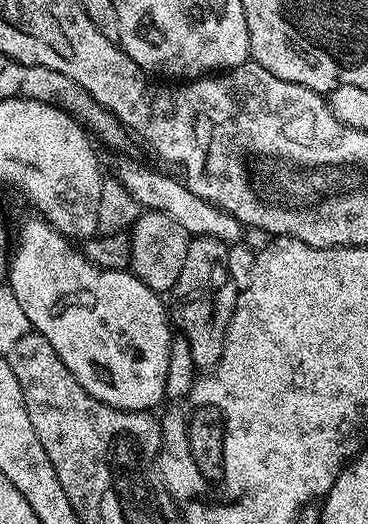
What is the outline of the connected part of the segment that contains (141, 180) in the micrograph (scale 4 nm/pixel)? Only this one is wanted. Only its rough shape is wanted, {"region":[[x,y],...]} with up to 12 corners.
{"region":[[123,158],[114,177],[143,210],[234,244],[245,227],[178,177]]}

